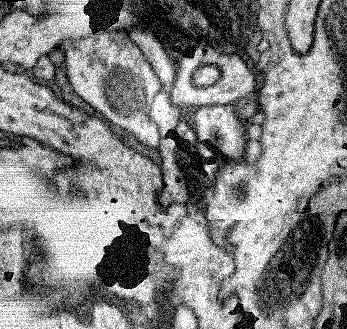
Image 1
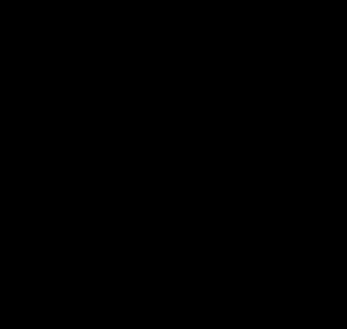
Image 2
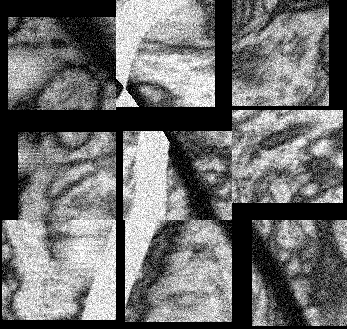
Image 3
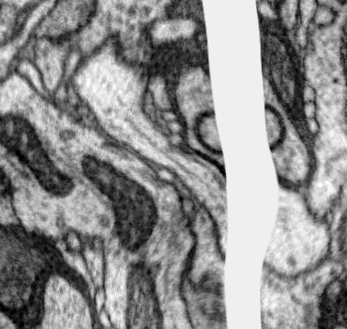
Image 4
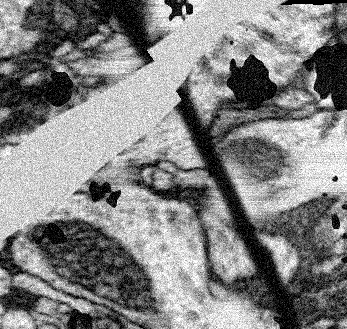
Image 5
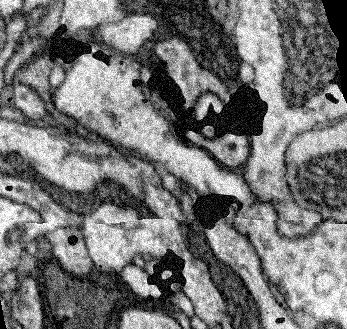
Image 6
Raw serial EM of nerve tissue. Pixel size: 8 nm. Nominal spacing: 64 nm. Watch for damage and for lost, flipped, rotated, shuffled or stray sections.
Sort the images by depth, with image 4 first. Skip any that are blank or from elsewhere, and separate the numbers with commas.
4, 6, 3, 1, 5

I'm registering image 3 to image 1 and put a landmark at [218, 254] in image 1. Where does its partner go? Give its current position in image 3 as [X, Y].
[244, 132]

